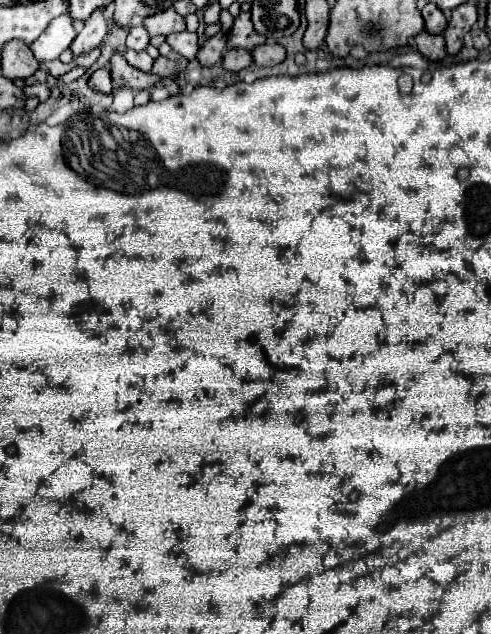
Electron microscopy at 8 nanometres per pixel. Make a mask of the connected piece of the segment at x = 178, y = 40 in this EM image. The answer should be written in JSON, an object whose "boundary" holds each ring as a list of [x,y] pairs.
{"boundary":[[[179,32],[179,34],[171,34],[167,38],[167,44],[181,56],[185,56],[187,60],[193,60],[197,56],[199,44],[197,44],[197,34],[195,32]]]}

